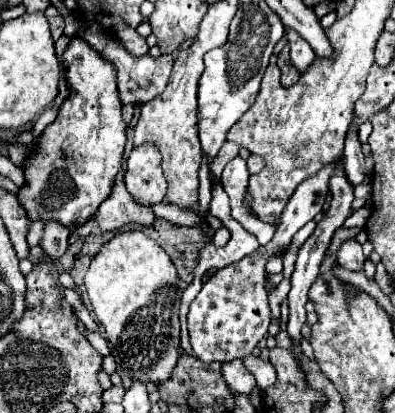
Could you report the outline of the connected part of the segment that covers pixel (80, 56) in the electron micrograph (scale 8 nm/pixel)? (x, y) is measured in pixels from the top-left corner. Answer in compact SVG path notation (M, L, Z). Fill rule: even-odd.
M74 37L64 51L64 67L68 75L70 95L64 101L56 121L44 129L40 135L38 151L32 159L26 159L24 175L26 185L18 193L20 205L26 209L28 217L34 221L38 217L62 219L58 209L68 209L68 227L84 225L100 207L100 203L110 195L114 177L122 169L122 155L126 145L126 123L122 119L122 103L120 103L118 87L116 87L116 69L110 61L102 59L102 55L92 49L84 39Z

